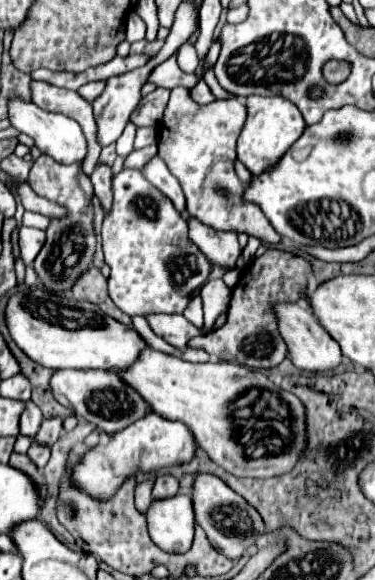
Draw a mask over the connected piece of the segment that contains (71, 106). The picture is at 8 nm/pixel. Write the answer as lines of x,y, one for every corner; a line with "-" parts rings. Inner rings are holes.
31,81
29,87
31,87
31,103
39,105
45,111
63,113
81,125
88,144
88,153
83,161
82,170
90,177
101,153
101,143
97,141
97,123
93,117
91,103
85,101
75,91
59,89
59,87
47,85
45,81

